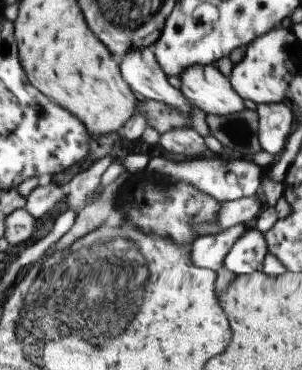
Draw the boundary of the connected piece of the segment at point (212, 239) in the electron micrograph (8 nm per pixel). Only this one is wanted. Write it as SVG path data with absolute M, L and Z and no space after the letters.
M238 223L221 229L217 234L200 236L190 244L190 261L196 267L204 267L216 271L222 265L222 261L229 247L250 228L248 223Z

